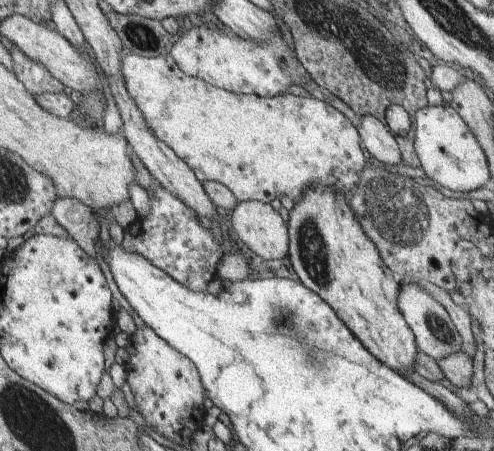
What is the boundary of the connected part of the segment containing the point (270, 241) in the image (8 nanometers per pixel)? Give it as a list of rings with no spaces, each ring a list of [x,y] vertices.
[[[240,202],[232,212],[236,241],[264,259],[281,260],[290,253],[287,223],[270,203]]]

